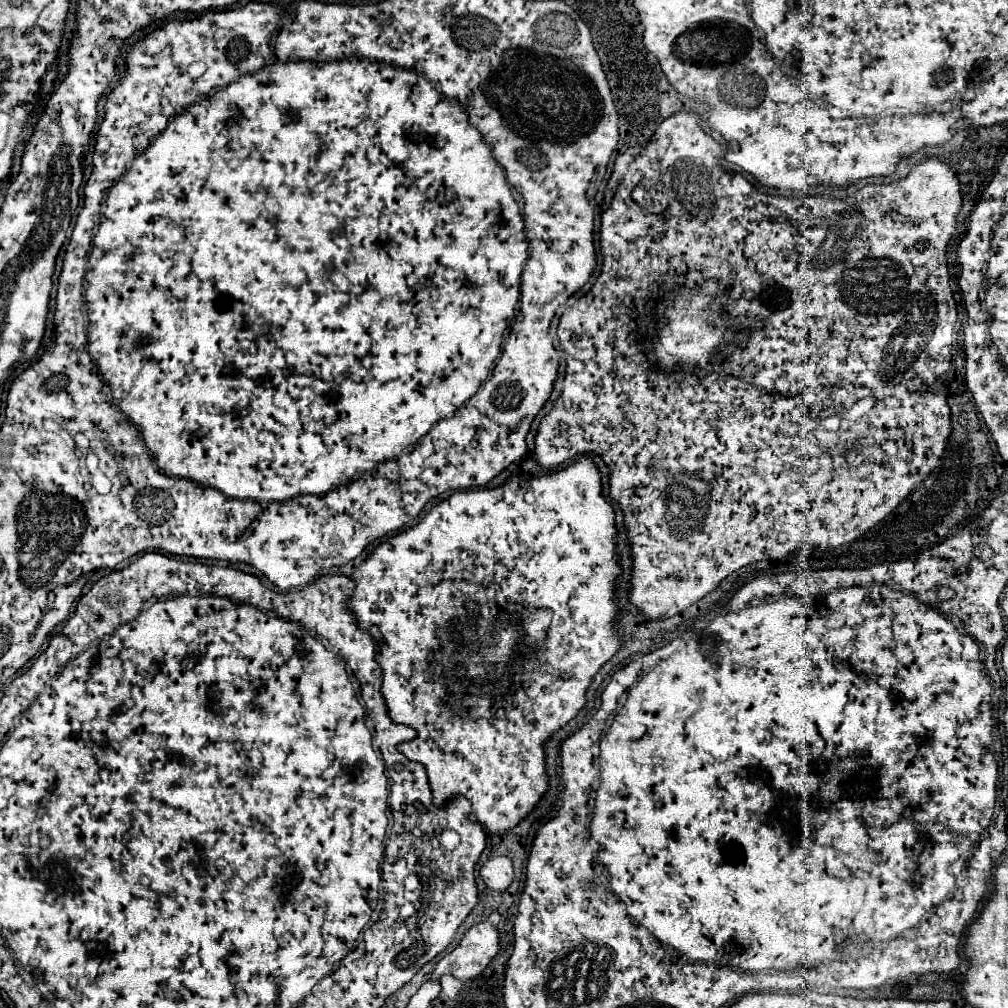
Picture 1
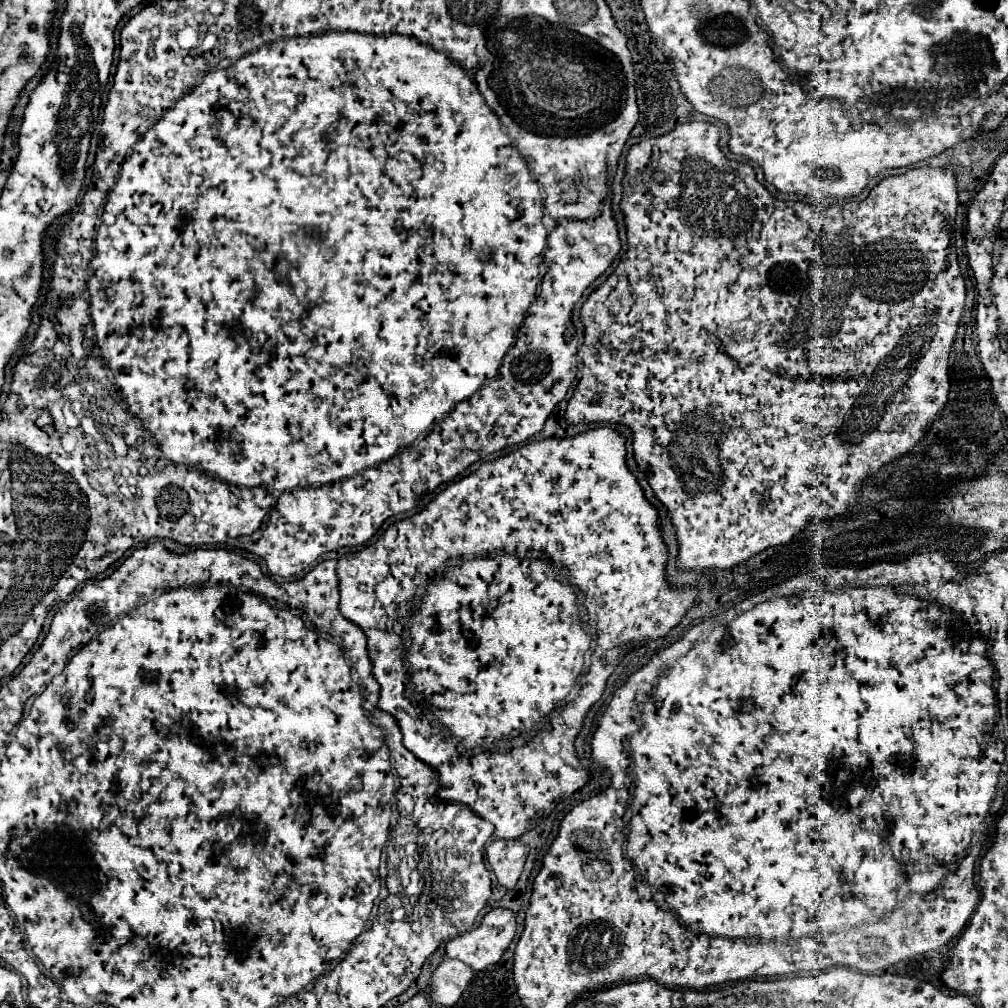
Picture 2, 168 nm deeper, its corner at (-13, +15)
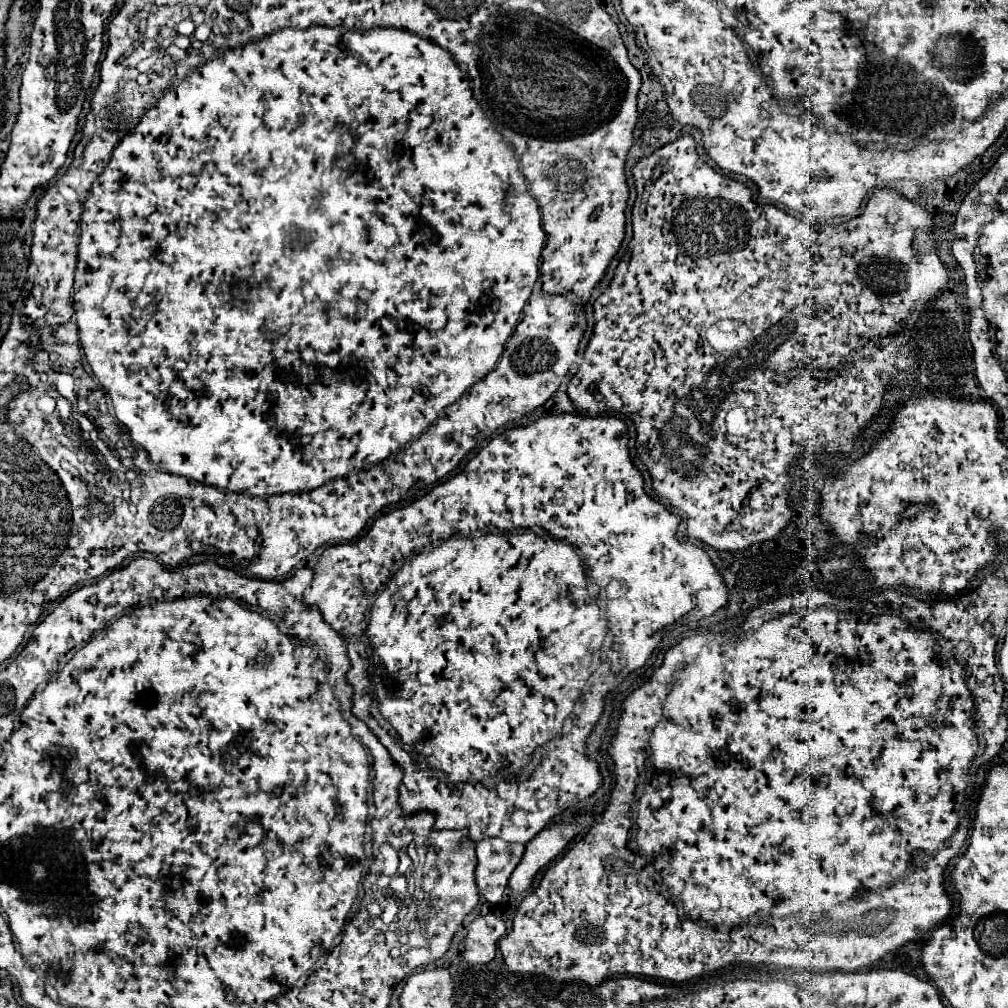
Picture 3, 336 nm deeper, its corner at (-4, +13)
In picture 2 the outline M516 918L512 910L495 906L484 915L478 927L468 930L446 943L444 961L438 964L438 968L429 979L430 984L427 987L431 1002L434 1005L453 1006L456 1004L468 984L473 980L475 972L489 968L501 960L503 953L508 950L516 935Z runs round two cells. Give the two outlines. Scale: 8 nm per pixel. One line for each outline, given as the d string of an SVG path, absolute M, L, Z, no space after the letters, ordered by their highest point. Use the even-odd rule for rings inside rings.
M495 906L484 915L478 927L468 930L466 933L446 943L445 958L460 960L469 965L475 972L493 966L493 964L501 960L503 953L508 950L512 939L516 935L516 918L512 910L509 911Z
M444 958L429 979L427 987L431 1002L437 1006L453 1006L460 1000L475 976L475 970L466 963Z

